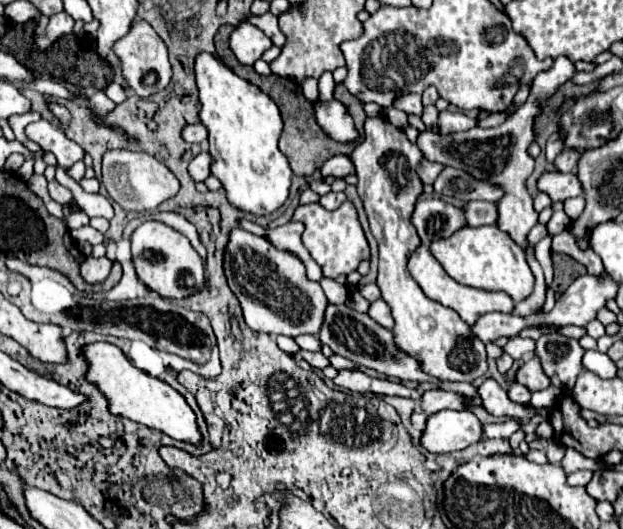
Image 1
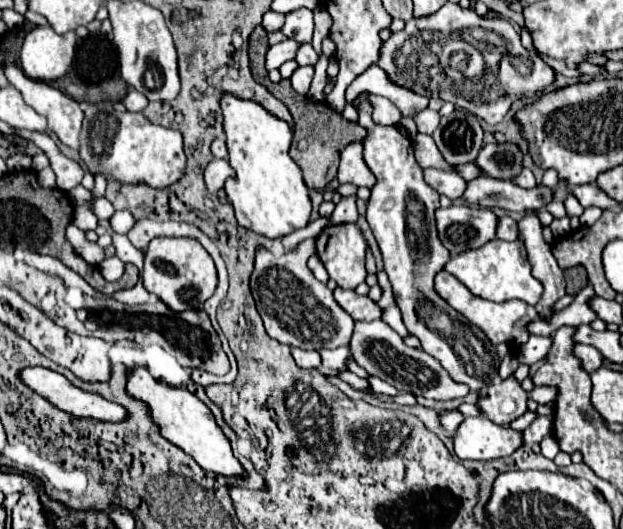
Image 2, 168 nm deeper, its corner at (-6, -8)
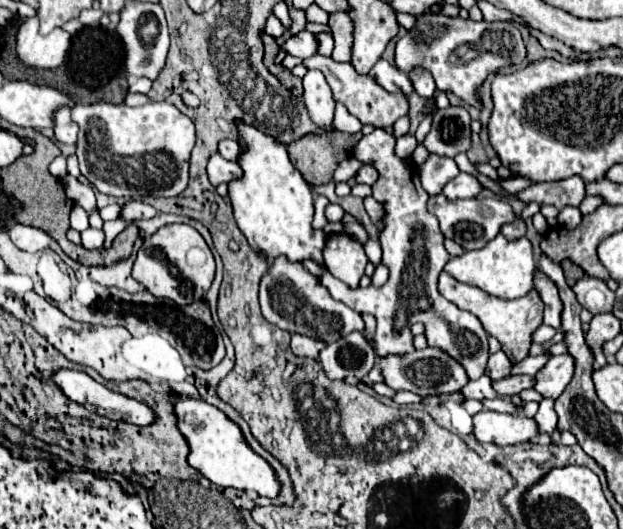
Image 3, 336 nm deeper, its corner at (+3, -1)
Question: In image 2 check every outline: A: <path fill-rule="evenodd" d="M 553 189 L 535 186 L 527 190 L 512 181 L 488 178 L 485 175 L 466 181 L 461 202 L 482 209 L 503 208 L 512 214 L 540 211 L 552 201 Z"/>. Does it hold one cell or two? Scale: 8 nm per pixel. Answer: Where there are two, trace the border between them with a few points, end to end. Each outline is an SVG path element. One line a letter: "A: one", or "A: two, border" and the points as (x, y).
A: one

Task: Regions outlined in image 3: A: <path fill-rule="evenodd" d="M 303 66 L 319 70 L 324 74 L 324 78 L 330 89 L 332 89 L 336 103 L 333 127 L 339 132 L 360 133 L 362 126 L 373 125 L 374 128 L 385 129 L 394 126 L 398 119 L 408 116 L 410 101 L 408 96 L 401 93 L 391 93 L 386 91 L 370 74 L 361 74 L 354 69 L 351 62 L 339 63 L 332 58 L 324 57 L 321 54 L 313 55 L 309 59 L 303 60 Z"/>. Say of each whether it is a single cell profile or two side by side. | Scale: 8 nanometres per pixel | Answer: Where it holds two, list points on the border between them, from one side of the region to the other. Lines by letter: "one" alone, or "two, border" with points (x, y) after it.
A: two, border (337, 102), (350, 113), (362, 125)

